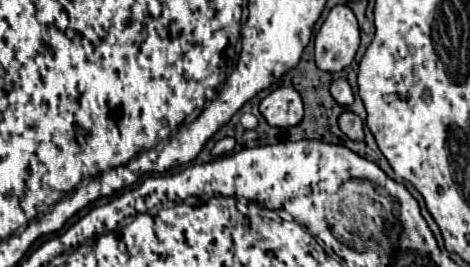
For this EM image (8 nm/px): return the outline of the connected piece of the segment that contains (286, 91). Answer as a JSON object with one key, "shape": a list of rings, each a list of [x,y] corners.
{"shape":[[[278,87],[264,97],[260,113],[272,127],[296,127],[304,117],[300,95],[292,87]]]}

